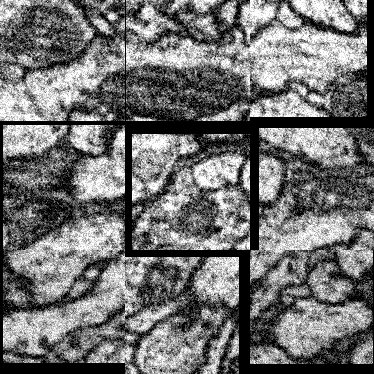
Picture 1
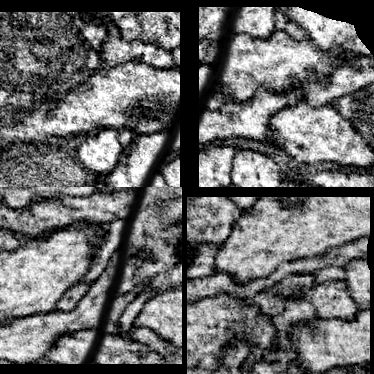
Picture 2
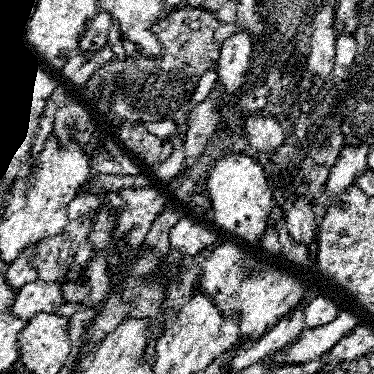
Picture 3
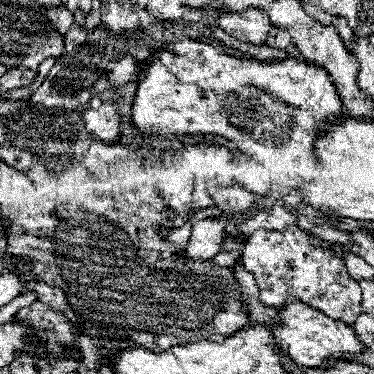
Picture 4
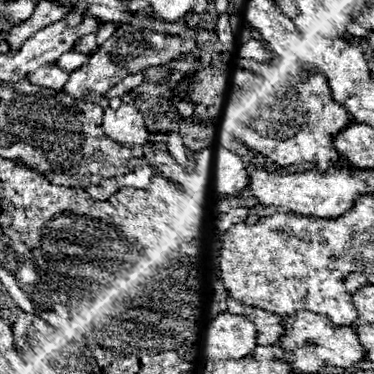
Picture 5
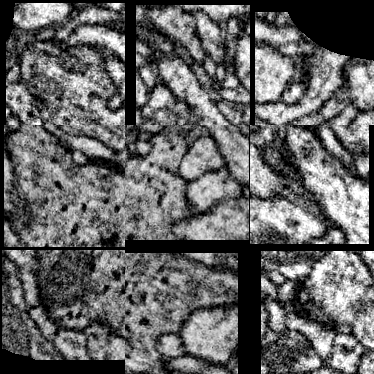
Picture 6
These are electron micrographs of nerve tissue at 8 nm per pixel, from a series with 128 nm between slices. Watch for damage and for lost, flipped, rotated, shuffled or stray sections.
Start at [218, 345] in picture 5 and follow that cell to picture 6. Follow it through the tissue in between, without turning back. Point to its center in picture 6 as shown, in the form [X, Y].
[211, 335]

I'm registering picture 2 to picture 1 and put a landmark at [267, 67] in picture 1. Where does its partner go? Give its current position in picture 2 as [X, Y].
[270, 76]

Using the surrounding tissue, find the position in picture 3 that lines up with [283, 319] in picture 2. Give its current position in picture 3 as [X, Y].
[42, 241]

